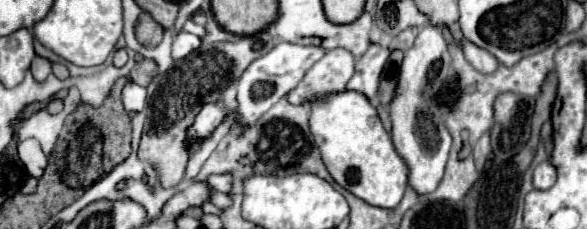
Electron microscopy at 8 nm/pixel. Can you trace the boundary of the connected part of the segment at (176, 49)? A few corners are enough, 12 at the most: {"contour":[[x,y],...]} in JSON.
{"contour":[[187,31],[173,41],[173,59],[183,59],[199,49],[201,39]]}

